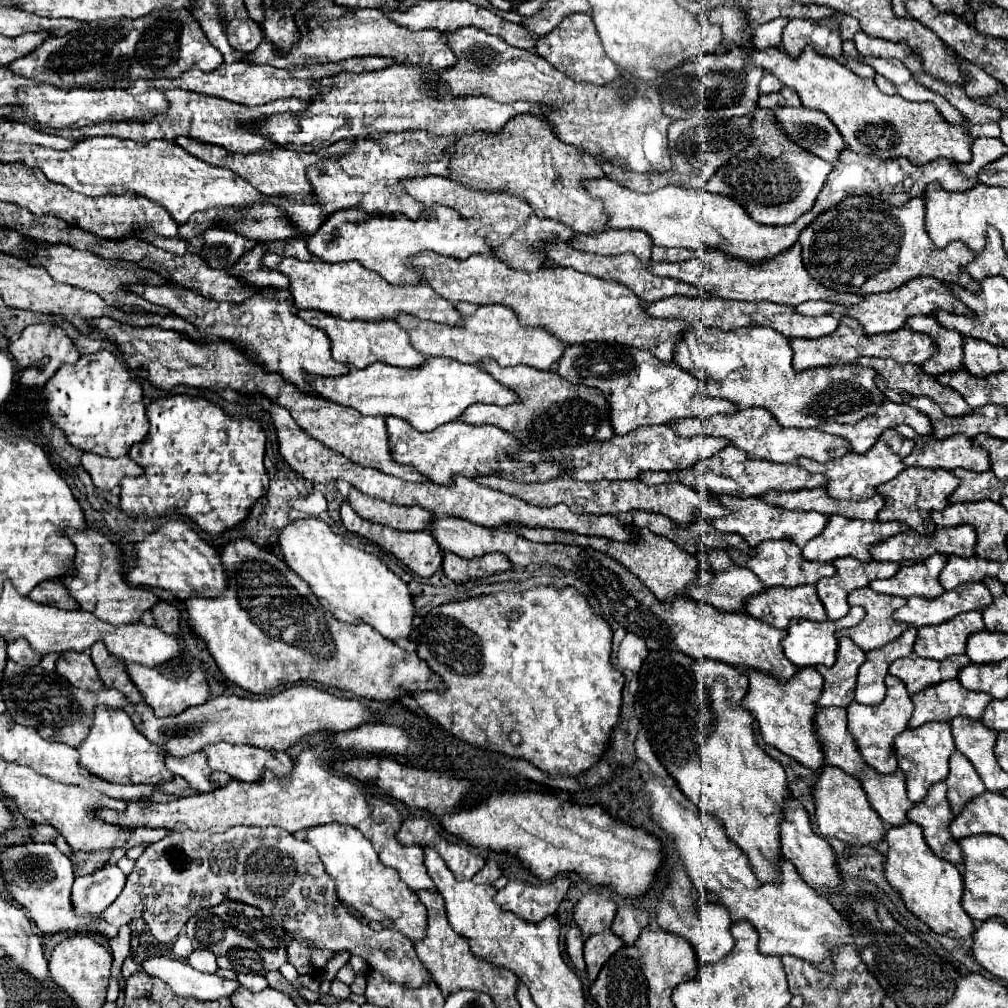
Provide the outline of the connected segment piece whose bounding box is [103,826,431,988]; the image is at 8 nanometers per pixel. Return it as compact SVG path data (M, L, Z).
M233 826L213 836L193 830L171 832L147 846L121 896L103 912L103 920L121 928L141 916L159 944L171 944L195 912L217 906L223 900L237 900L259 908L303 946L331 952L349 950L361 956L373 970L403 986L419 988L431 978L405 936L395 930L373 932L351 916L339 902L335 882L327 876L317 850L307 840L295 838L281 828Z

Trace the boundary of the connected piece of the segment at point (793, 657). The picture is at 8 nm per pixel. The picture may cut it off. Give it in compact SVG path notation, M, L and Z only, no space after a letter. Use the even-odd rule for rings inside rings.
M853 606L849 610L847 616L843 616L841 620L825 620L825 622L811 622L811 620L791 620L789 628L787 628L787 636L781 640L781 646L783 646L783 652L785 656L799 668L803 666L817 666L817 664L825 664L825 666L831 666L835 664L835 654L837 654L837 636L835 632L839 628L847 628L847 626L855 626L863 620L865 616L865 610L859 608L859 606Z

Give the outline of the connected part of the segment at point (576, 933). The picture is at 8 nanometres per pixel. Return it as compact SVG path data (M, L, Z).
M571 926L571 930L567 932L567 940L565 940L565 948L569 954L569 960L573 962L573 966L577 970L585 970L585 962L583 962L583 934L577 926Z

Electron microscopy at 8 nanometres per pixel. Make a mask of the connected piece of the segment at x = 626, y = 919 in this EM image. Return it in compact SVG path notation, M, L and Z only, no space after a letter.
M621 906L611 924L611 932L617 934L625 946L633 946L641 930L649 924L647 914L635 906Z

